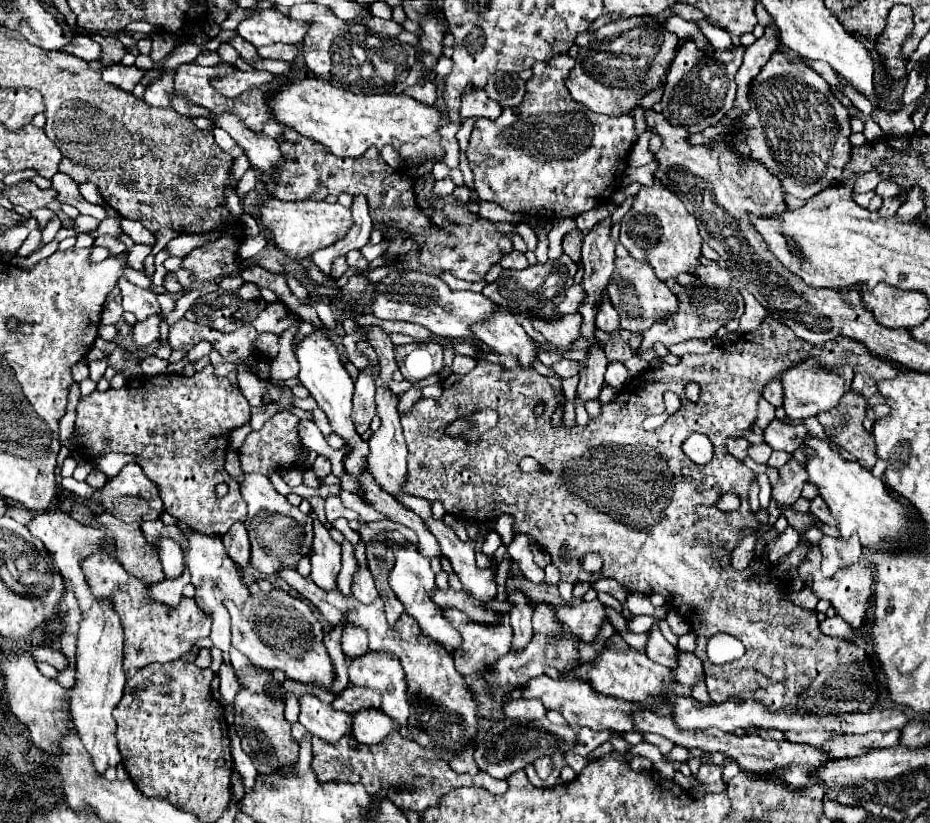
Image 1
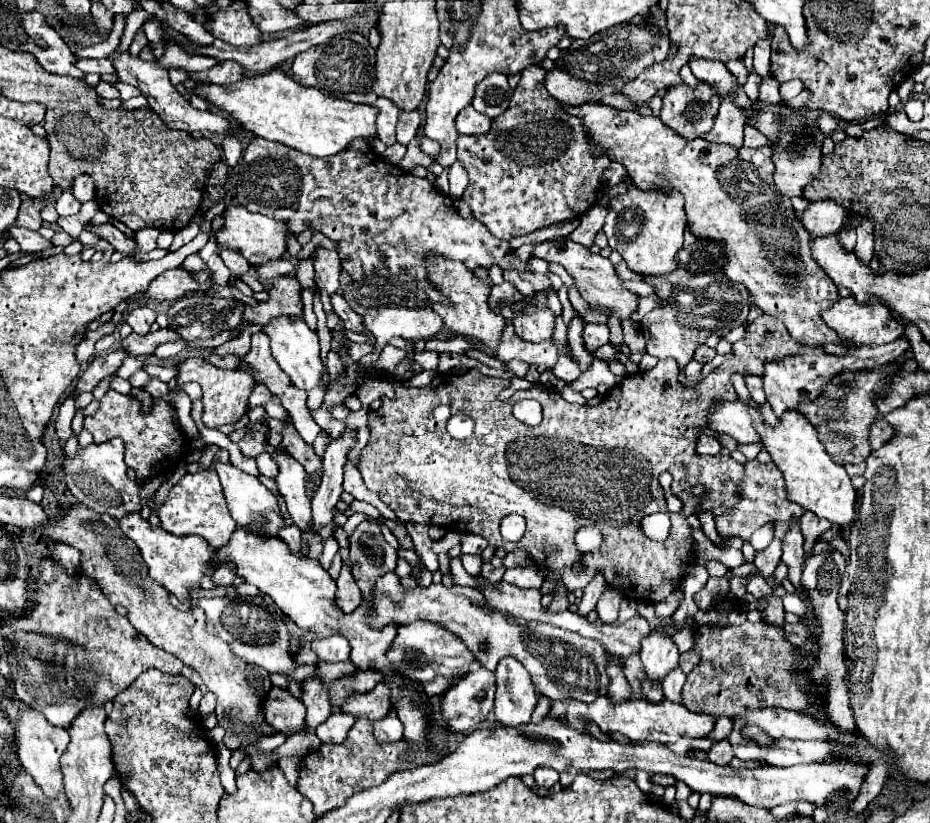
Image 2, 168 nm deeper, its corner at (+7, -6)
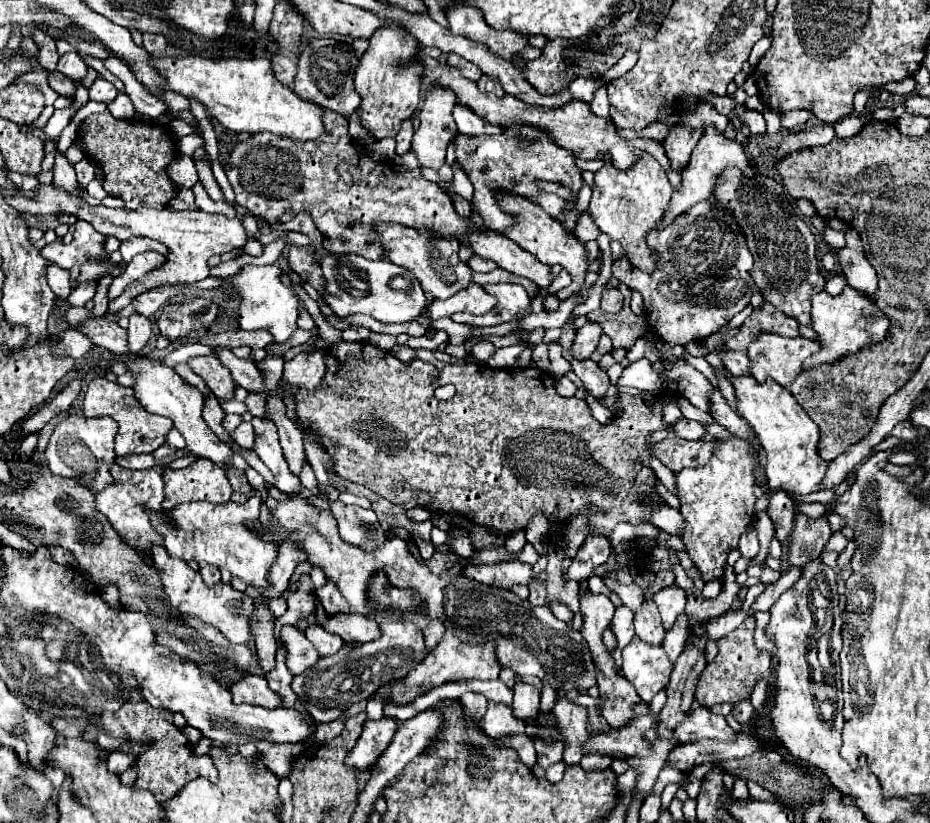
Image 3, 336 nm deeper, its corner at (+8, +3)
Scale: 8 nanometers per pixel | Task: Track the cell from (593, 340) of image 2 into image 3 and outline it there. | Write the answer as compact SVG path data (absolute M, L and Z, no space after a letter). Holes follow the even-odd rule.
M588 322L582 328L578 328L576 338L574 338L574 346L572 346L572 358L588 360L598 346L600 334L602 334L602 328L596 322Z

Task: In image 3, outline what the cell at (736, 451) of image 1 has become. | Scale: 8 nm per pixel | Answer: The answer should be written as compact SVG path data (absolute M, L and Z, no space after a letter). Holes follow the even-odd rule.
M678 418L672 426L672 432L684 440L700 440L702 434L706 434L704 426L700 422L694 420L686 420L686 418Z

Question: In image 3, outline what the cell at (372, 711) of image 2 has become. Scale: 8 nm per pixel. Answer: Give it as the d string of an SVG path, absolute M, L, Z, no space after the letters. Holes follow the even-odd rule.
M446 632L440 640L440 644L426 656L426 660L422 664L416 666L416 670L408 672L406 682L396 682L396 684L386 684L382 686L370 700L368 700L368 708L366 714L368 720L378 720L382 718L382 708L384 702L394 700L396 704L408 704L410 700L414 700L416 696L428 692L434 686L452 682L452 680L498 680L498 658L494 658L494 644L488 642L486 646L474 646L468 642L462 642L454 632Z

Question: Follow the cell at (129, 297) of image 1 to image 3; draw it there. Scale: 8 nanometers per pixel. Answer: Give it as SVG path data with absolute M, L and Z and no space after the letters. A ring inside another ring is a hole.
M132 314L130 326L128 326L128 350L130 350L130 354L138 354L146 346L150 334L152 334L150 320L142 314Z

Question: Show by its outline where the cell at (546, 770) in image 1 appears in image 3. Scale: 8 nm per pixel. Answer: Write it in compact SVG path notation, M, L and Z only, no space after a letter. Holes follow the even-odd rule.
M534 742L534 746L538 754L538 764L544 768L562 760L562 742Z

